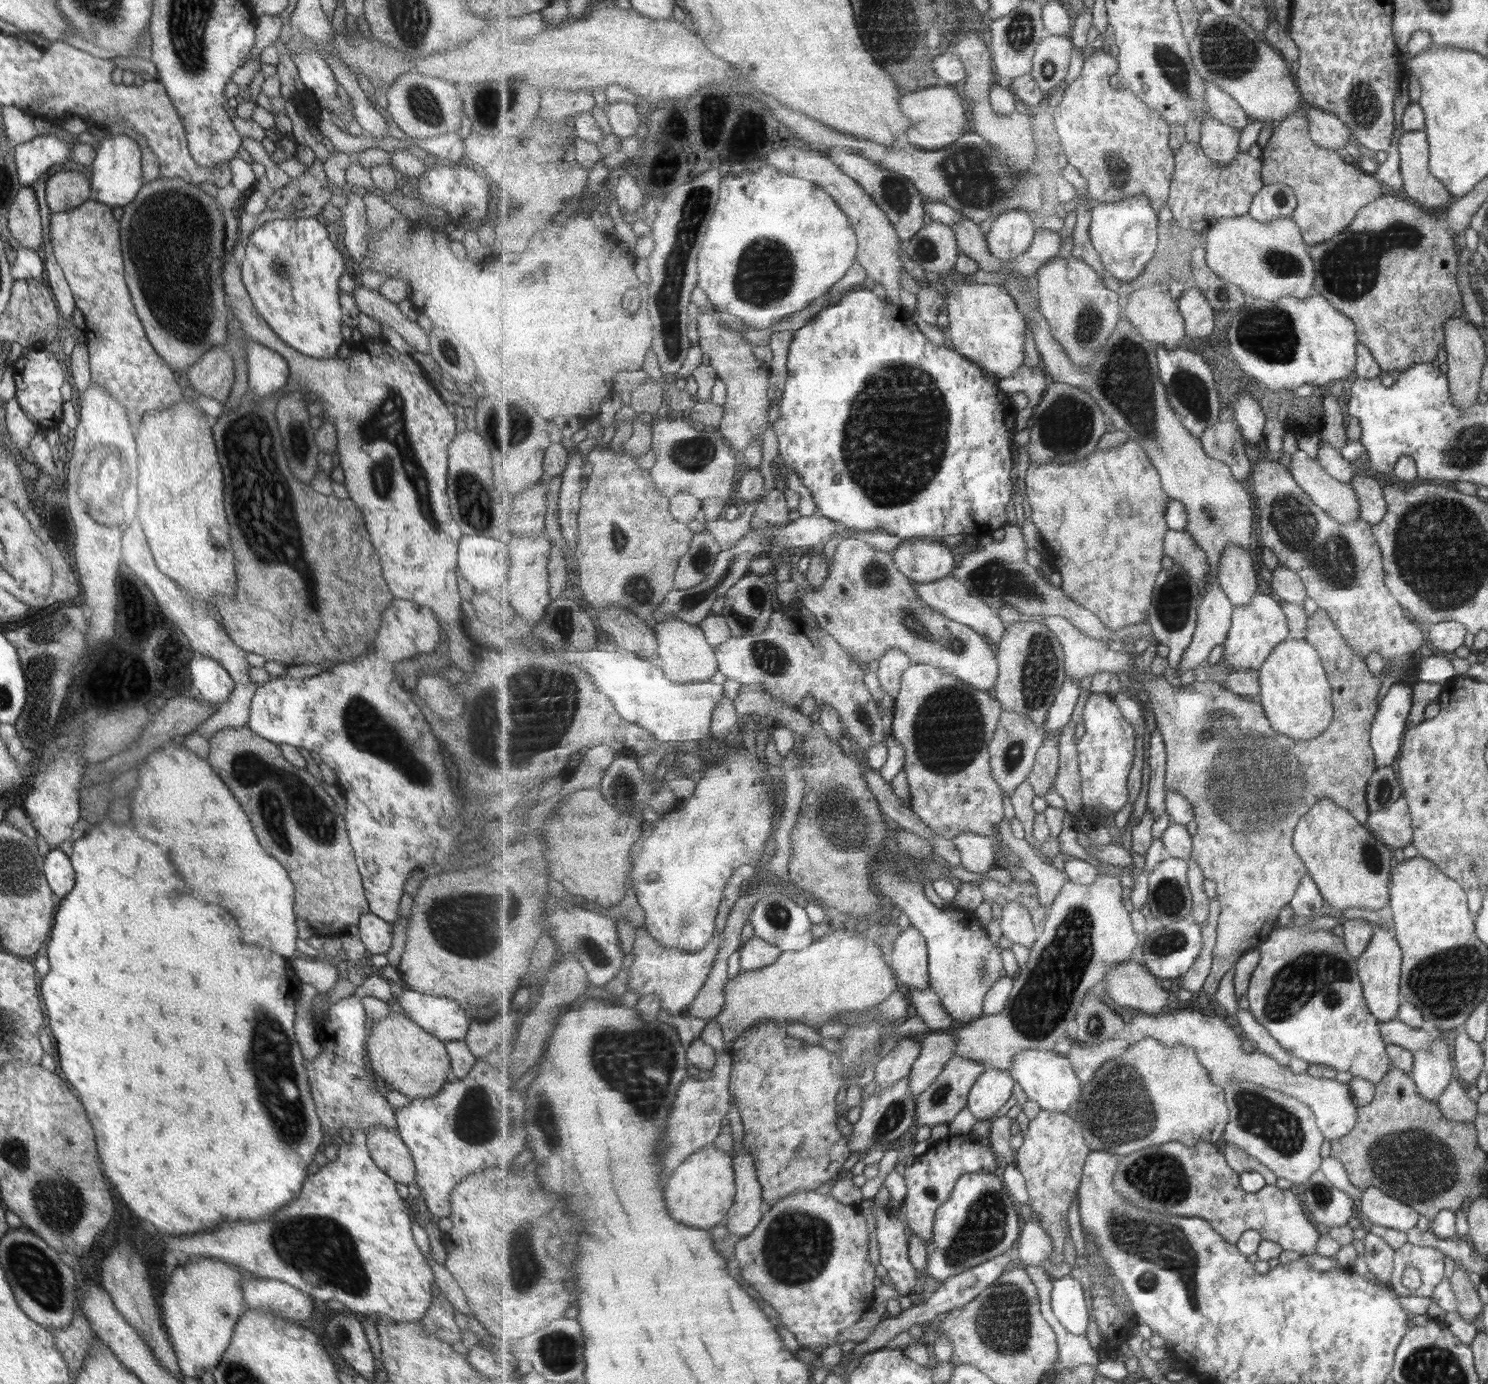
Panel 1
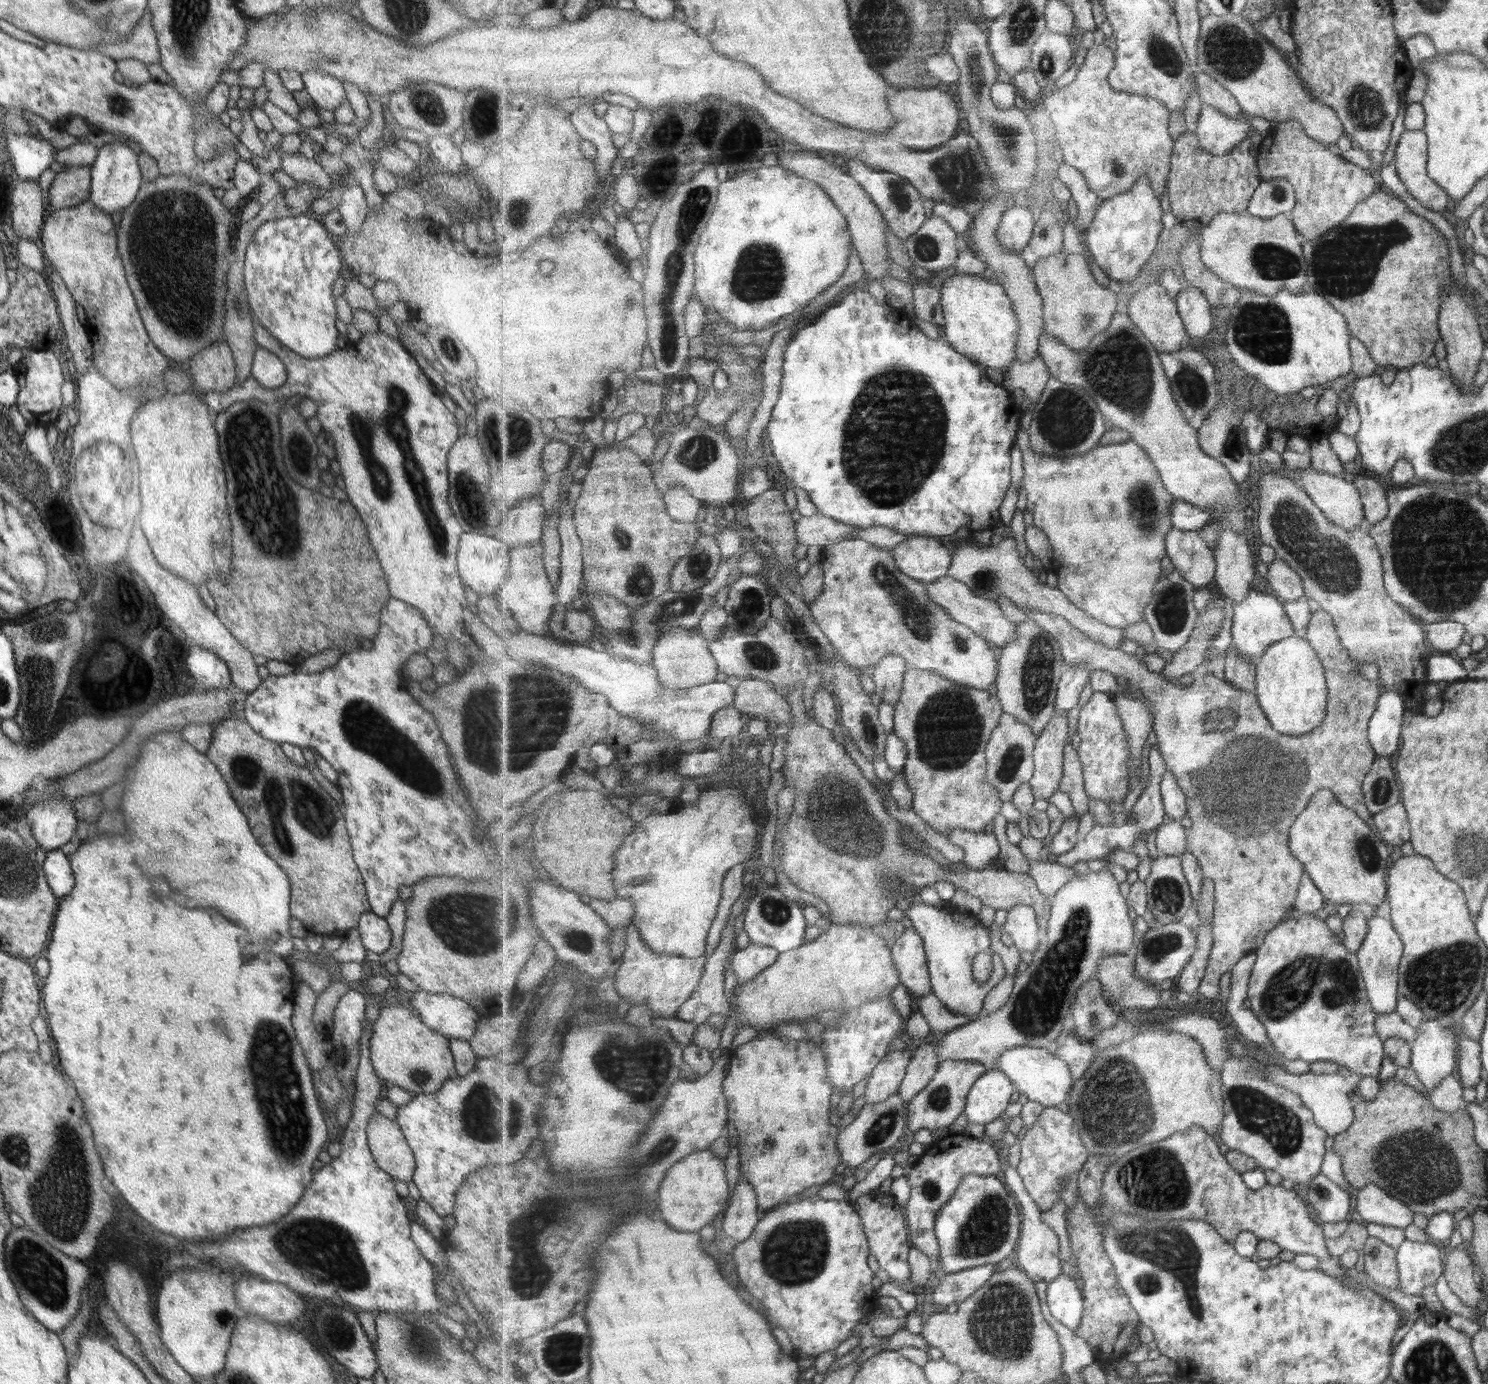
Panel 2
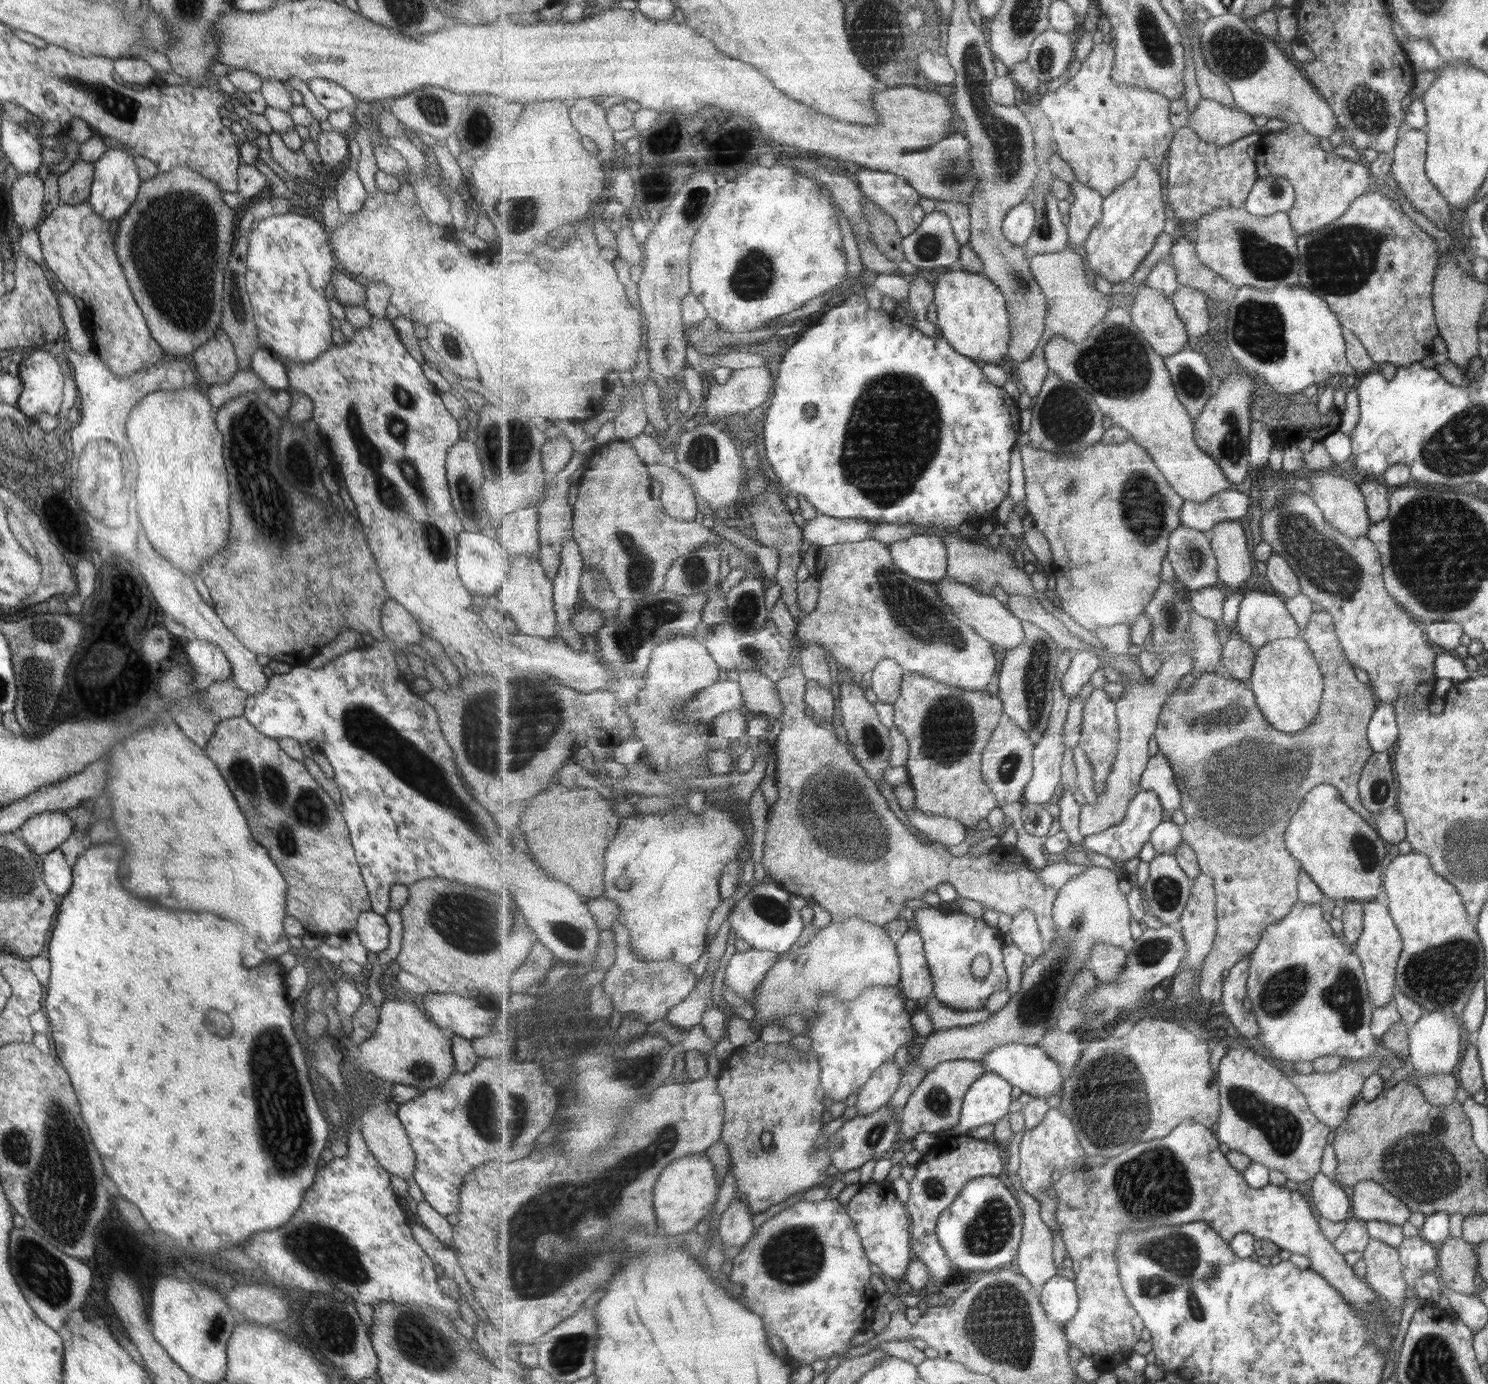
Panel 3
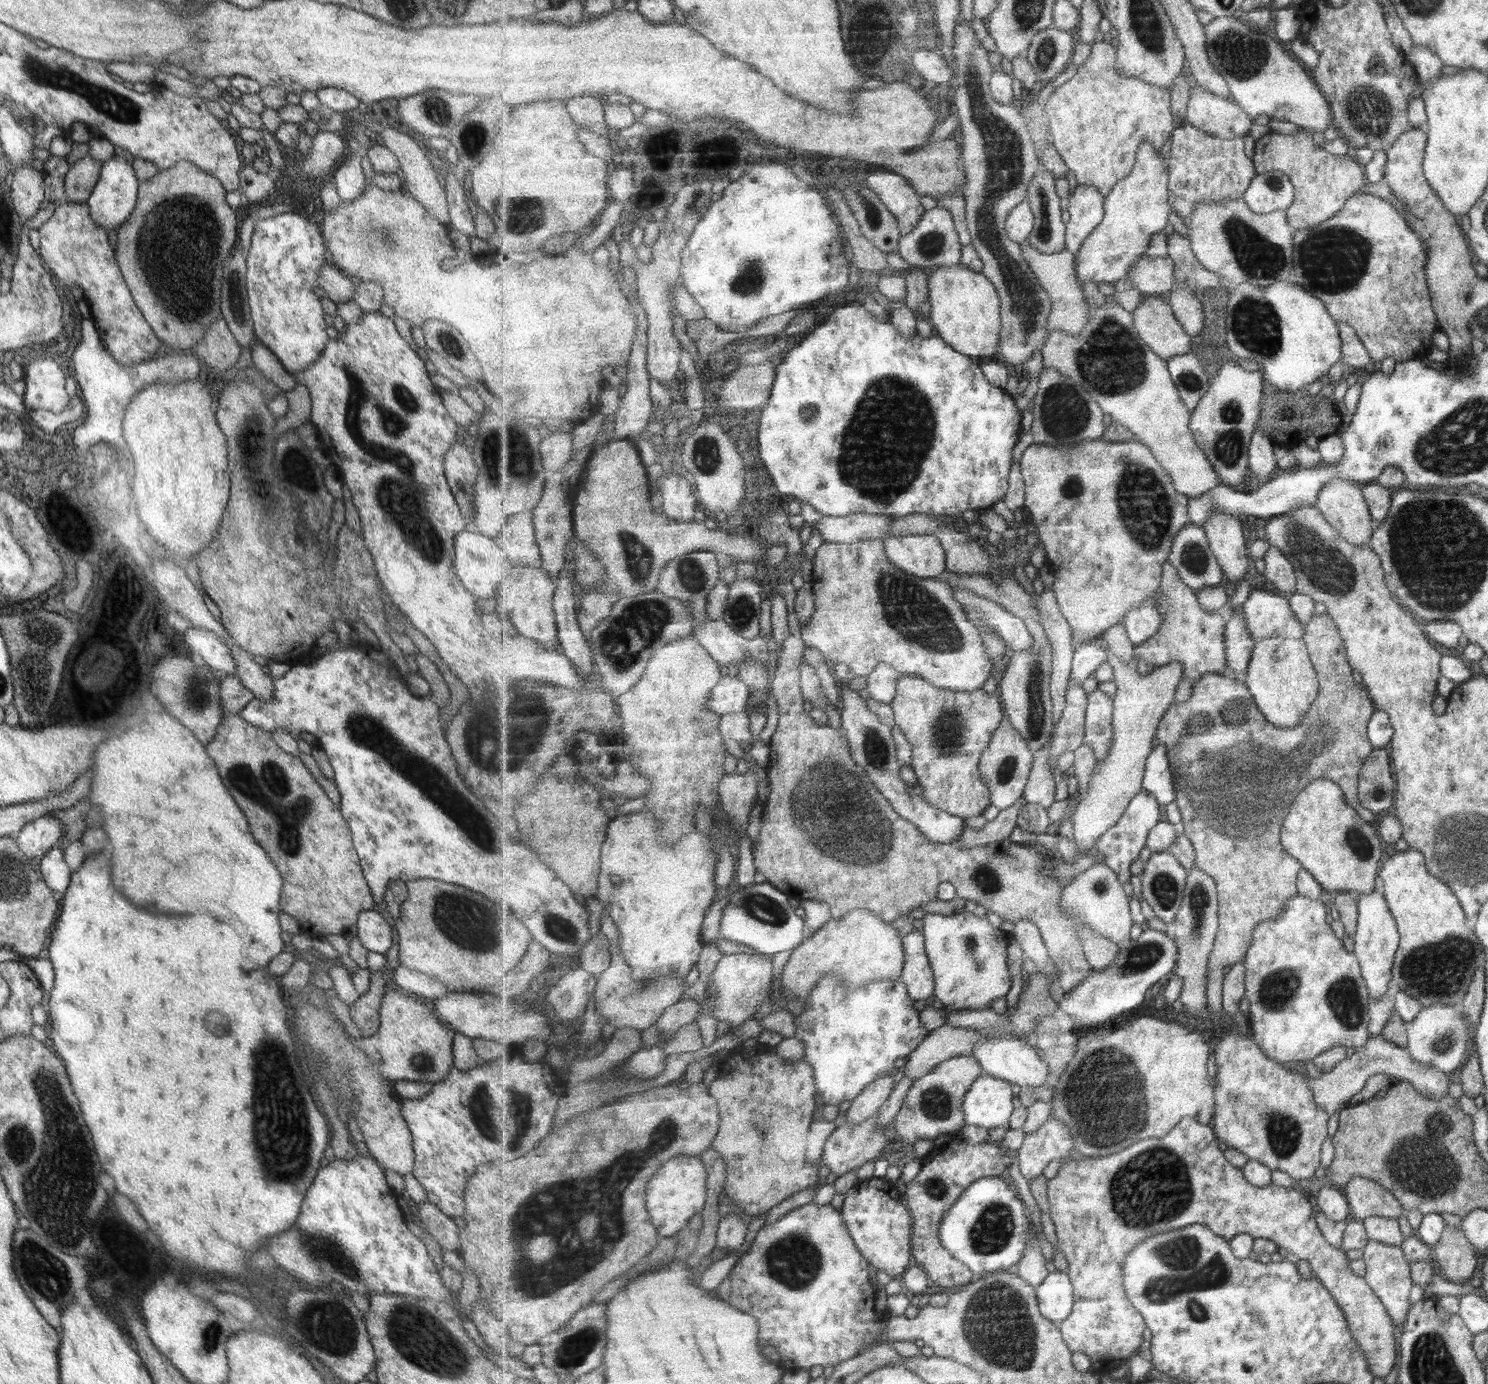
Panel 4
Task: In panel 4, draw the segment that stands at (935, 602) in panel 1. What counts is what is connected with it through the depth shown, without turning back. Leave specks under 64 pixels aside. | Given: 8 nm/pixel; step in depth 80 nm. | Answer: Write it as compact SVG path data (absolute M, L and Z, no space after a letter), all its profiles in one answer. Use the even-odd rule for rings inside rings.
M954 590L957 603L962 605L967 619L974 624L986 624L995 629L1003 640L1007 641L1013 652L1029 652L1035 646L1035 637L1026 626L1026 622L1008 612L1001 604L981 598L969 590Z

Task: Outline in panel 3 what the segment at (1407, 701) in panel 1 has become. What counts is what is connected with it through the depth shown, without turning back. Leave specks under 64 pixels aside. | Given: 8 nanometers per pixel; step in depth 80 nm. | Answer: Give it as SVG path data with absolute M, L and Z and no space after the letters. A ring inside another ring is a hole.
M1377 702L1375 711L1369 717L1365 738L1372 752L1389 751L1395 744L1398 728L1389 702Z

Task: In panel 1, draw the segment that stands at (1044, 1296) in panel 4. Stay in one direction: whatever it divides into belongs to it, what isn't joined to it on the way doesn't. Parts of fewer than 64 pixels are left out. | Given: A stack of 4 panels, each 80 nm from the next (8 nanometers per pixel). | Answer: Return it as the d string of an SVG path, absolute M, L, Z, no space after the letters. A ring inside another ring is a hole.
M1071 1275L1053 1281L1052 1307L1061 1325L1077 1336L1089 1330L1089 1308L1081 1282Z

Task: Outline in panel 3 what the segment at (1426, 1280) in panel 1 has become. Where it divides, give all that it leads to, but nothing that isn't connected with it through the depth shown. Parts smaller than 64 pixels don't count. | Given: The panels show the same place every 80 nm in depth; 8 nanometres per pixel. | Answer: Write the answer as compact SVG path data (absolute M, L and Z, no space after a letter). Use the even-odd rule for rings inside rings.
M1420 1236L1415 1238L1404 1238L1396 1248L1398 1261L1402 1266L1402 1279L1406 1282L1407 1290L1412 1291L1413 1285L1417 1278L1422 1274L1434 1271L1436 1274L1437 1268L1437 1251L1432 1244L1425 1242Z

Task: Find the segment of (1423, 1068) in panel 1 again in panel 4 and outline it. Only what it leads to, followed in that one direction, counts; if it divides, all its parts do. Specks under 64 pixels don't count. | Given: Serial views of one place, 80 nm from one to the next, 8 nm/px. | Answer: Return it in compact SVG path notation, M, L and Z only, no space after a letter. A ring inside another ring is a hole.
M1439 1004L1423 1006L1406 1026L1405 1049L1413 1061L1435 1067L1445 1075L1466 1062L1472 1045L1470 1042L1472 1033L1460 1007L1453 1008Z

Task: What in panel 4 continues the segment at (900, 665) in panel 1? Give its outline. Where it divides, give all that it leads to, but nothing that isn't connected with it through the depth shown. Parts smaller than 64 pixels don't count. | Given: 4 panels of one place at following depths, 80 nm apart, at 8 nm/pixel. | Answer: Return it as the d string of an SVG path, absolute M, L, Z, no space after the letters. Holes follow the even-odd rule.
M879 663L867 680L867 690L870 698L877 702L891 705L896 698L898 680L901 673L889 663Z

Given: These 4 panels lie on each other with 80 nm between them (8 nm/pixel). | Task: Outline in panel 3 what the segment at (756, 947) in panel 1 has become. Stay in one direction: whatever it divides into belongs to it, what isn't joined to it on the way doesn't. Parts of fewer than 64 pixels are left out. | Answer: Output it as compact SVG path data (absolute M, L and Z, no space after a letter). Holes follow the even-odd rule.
M753 948L735 952L726 967L723 984L729 986L736 996L750 1002L756 988L761 986L765 975L774 967L778 955L770 950Z

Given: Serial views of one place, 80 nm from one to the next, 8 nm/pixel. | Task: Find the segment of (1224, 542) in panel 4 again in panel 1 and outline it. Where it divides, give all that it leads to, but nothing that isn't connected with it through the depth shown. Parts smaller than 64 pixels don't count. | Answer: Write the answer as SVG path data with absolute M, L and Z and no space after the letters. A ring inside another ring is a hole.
M1228 544L1219 563L1219 586L1227 594L1234 607L1245 607L1251 604L1257 595L1257 572L1253 556L1247 548Z

